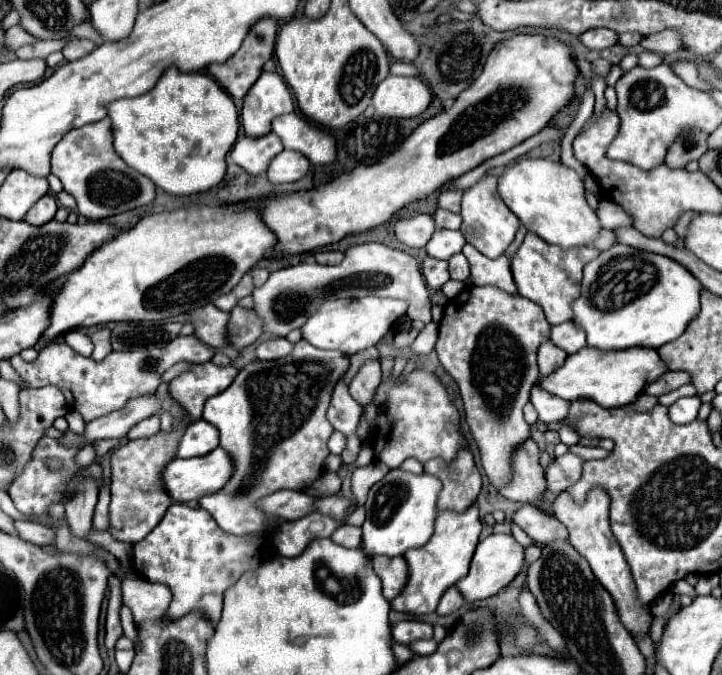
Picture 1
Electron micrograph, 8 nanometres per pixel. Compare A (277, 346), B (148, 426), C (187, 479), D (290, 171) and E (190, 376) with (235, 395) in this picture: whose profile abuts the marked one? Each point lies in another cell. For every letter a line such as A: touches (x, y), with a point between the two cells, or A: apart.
A: touches (274, 359)
B: apart
C: touches (225, 480)
D: apart
E: touches (217, 393)

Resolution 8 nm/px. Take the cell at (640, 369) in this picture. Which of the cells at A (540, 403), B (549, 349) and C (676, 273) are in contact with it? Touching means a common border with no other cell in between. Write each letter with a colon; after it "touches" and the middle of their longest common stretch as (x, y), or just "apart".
A: touches (552, 393)
B: touches (555, 369)
C: touches (619, 350)

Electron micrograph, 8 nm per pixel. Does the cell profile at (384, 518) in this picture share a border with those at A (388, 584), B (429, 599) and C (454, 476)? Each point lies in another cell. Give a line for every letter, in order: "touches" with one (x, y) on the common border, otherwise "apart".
A: touches (387, 556)
B: touches (426, 541)
C: touches (439, 490)

